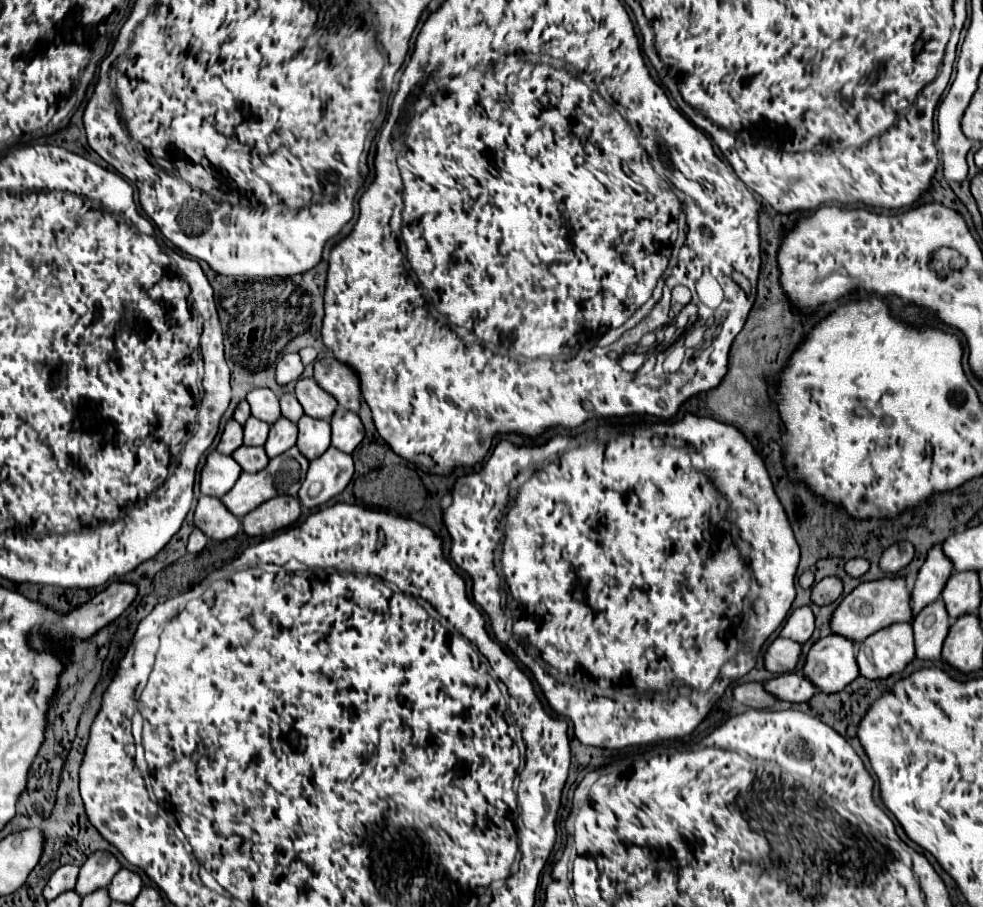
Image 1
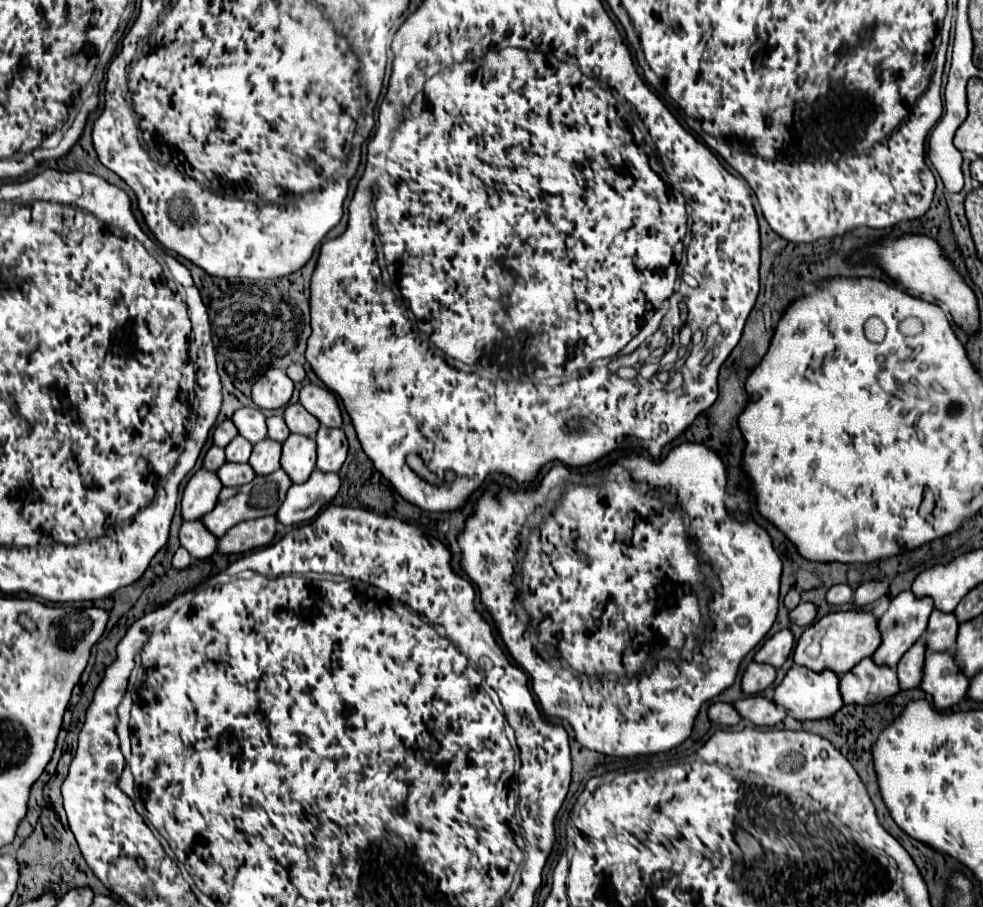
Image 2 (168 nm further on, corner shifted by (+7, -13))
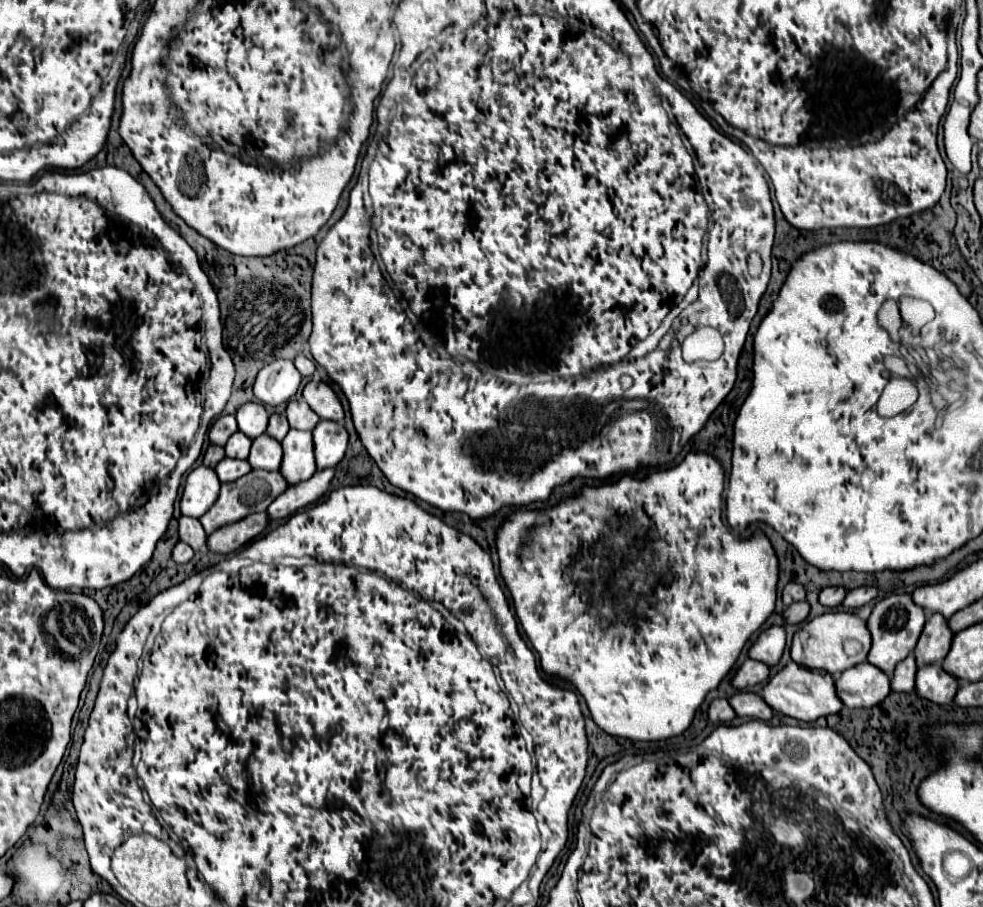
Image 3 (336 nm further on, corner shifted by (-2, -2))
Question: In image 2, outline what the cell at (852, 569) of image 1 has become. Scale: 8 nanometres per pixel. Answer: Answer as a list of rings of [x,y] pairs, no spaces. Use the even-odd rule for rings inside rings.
[[[835,584],[829,588],[827,592],[827,602],[829,604],[847,604],[853,596],[853,590],[849,588],[849,584]]]

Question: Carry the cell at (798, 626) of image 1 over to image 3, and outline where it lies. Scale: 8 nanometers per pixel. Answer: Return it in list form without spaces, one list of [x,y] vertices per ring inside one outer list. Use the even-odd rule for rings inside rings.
[[[768,627],[764,629],[758,639],[750,645],[748,657],[754,661],[764,661],[768,667],[776,665],[782,657],[782,651],[786,647],[786,631],[784,627]]]

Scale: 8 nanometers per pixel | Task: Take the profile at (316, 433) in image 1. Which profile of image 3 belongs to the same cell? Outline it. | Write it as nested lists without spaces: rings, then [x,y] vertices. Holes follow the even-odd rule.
[[[290,429],[288,435],[282,439],[282,451],[284,457],[282,457],[280,473],[284,475],[288,485],[306,481],[316,473],[314,445],[310,431]]]

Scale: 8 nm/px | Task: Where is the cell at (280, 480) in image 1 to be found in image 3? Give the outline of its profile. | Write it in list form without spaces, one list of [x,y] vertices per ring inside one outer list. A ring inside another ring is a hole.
[[[250,471],[248,475],[244,475],[232,483],[222,483],[216,503],[198,521],[202,523],[204,531],[210,535],[218,527],[228,525],[228,523],[236,523],[250,513],[262,513],[286,487],[288,485],[278,471]]]

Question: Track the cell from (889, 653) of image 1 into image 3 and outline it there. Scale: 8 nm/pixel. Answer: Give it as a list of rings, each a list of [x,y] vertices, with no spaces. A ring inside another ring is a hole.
[[[860,663],[852,669],[846,669],[836,677],[834,683],[838,699],[852,709],[874,707],[876,703],[882,703],[890,693],[888,675],[870,663]]]

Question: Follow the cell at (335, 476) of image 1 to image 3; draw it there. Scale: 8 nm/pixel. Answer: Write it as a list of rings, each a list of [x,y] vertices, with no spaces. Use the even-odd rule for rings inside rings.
[[[324,469],[324,471],[316,471],[316,475],[312,475],[312,479],[306,479],[298,485],[290,485],[284,493],[280,493],[266,509],[270,519],[284,519],[290,517],[292,513],[296,513],[298,509],[318,501],[324,491],[328,489],[330,481],[334,477],[334,469]]]

